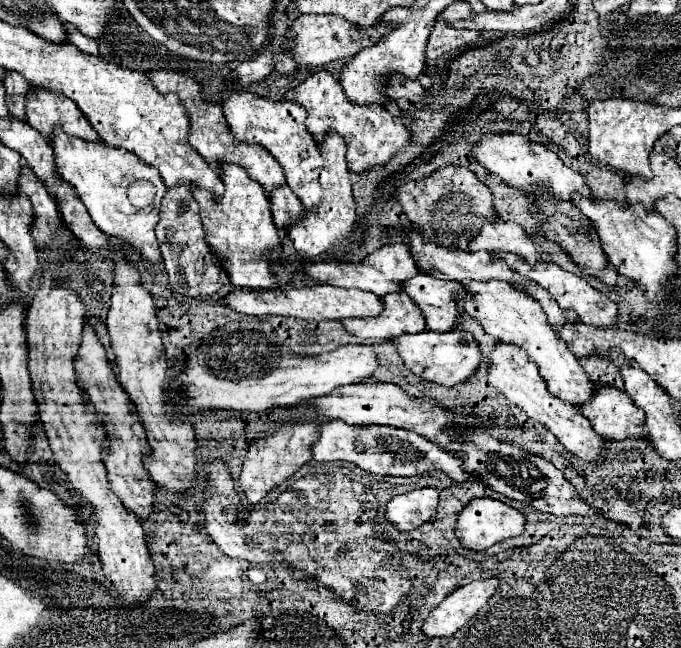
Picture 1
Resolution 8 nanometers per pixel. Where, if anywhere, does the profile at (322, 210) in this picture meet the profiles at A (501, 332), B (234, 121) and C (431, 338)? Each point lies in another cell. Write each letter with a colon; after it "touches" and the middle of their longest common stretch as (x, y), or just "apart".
A: apart
B: touches (319, 177)
C: apart

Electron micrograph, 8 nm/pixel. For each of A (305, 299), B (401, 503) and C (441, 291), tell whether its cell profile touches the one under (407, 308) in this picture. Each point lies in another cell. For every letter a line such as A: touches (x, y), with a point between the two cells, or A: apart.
A: touches (366, 316)
B: apart
C: touches (417, 306)

